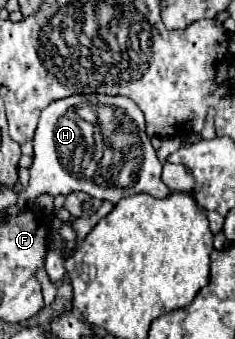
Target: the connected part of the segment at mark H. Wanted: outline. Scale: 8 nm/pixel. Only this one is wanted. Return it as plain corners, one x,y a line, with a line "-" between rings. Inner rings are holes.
76,94
68,98
54,100
48,104
42,114
40,122
34,134
34,162
30,166
30,184
26,190
20,190
20,196
16,200
16,208
30,208
34,198
40,194
52,194
52,196
68,196
72,192
84,192
98,200
108,200
116,204
120,198
128,194
150,194
154,198
166,198
170,194
170,188
160,180
162,162
156,156
156,150
150,144
150,138
144,132
144,114
142,110
126,96
104,96
104,94
-
114,136
118,136
118,146
114,144
114,156
112,164
104,168
100,164
102,146
104,142
112,142

